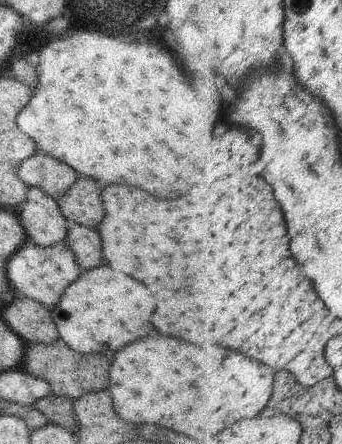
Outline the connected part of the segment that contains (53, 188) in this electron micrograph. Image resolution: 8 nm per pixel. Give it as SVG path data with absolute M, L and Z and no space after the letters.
M40 151L25 159L18 170L18 177L29 188L39 187L55 200L60 199L80 176L67 163Z

